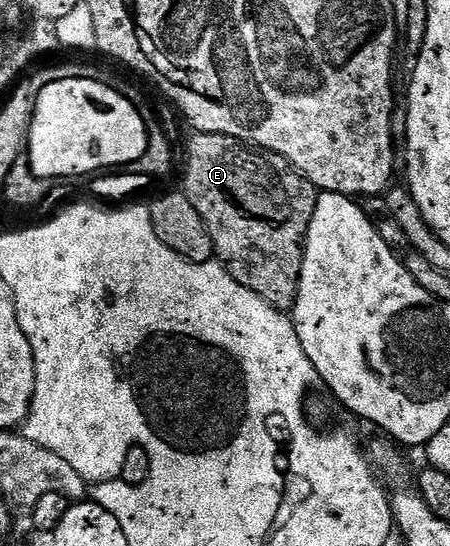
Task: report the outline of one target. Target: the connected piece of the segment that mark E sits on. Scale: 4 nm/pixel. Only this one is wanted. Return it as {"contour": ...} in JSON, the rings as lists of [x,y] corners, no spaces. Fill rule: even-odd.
{"contour":[[[226,134],[192,135],[189,142],[189,167],[185,170],[185,186],[197,210],[205,217],[205,222],[213,231],[215,246],[229,257],[228,265],[237,281],[244,282],[255,294],[273,303],[285,312],[296,306],[301,292],[301,266],[305,263],[305,238],[309,235],[309,225],[315,216],[317,200],[301,200],[303,190],[313,187],[313,183],[292,166],[288,158],[270,150],[260,149],[240,138]]]}

